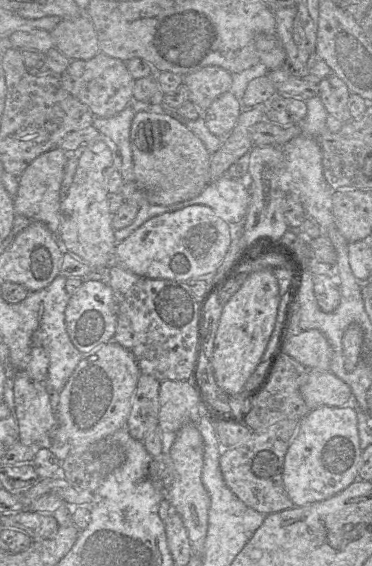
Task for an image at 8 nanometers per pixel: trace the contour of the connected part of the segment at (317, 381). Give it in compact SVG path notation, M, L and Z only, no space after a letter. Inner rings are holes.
M308 370L301 394L309 410L321 407L342 407L352 396L350 387L330 371Z

